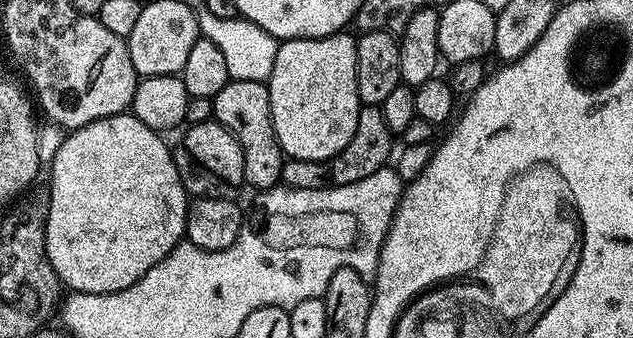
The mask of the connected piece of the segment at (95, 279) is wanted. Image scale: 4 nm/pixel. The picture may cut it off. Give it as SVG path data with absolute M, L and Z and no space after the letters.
M123 113L109 115L83 127L73 128L67 134L64 145L60 145L60 153L56 153L54 162L48 167L48 171L50 171L50 181L48 181L50 208L46 223L46 252L52 269L71 292L83 291L84 293L103 295L104 293L116 293L120 289L128 289L128 285L140 281L140 277L144 277L144 273L148 273L148 269L152 269L152 265L156 265L162 260L177 243L183 242L186 233L186 208L188 206L186 187L182 184L182 175L178 172L177 165L174 164L174 155L170 152L169 145L162 139L165 138L159 132L144 125L144 121L140 121L133 113Z

